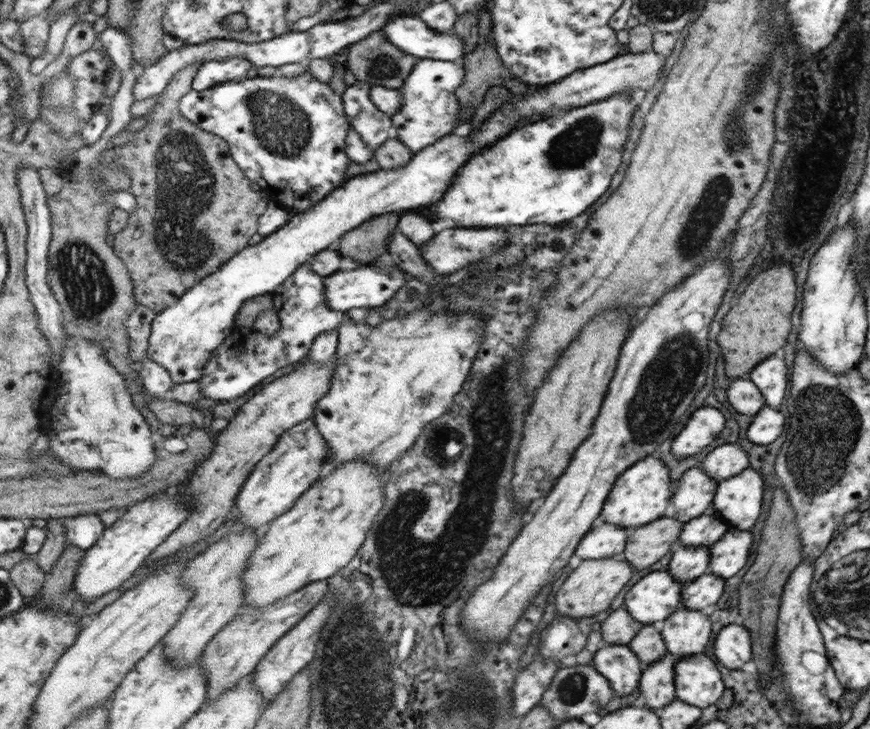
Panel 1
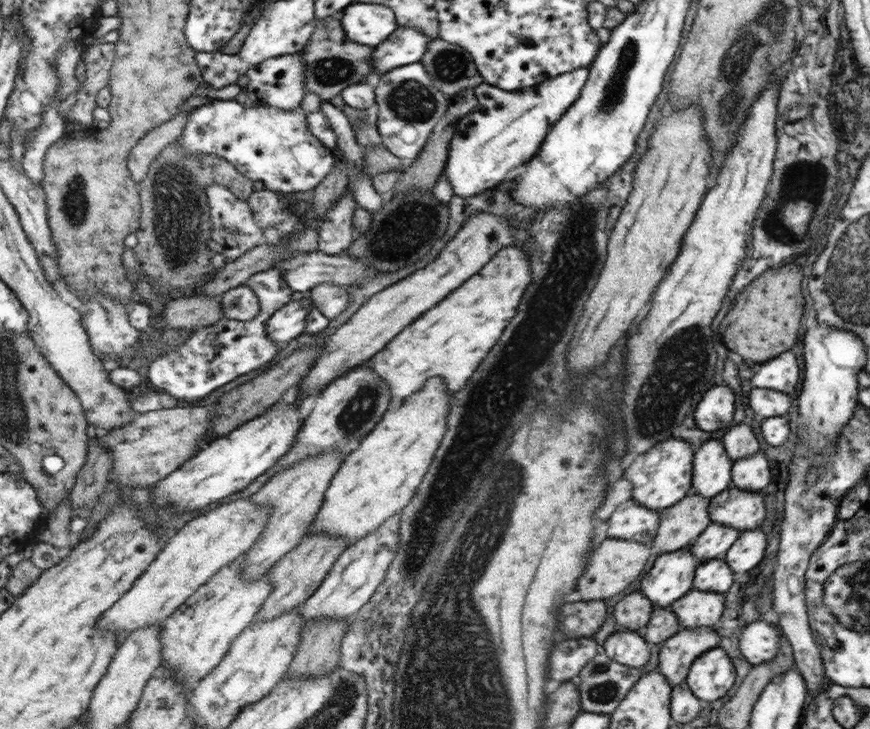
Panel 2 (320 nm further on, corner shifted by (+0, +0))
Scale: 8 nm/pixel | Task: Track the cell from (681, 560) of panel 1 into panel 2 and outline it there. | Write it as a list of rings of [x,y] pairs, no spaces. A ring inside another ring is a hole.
[[[710,522],[691,542],[689,548],[691,548],[692,555],[696,556],[697,560],[702,560],[702,563],[706,560],[721,558],[737,540],[739,533],[734,528]]]

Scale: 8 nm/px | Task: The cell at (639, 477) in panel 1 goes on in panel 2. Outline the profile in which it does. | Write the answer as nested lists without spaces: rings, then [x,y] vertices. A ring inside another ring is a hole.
[[[673,437],[657,444],[657,448],[653,448],[651,452],[639,454],[623,474],[632,486],[630,499],[654,511],[672,507],[683,499],[691,488],[691,460],[694,460],[694,454],[688,441]]]

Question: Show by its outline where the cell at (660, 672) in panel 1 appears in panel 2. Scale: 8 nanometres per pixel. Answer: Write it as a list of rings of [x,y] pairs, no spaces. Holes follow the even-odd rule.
[[[716,626],[690,629],[681,628],[676,635],[671,636],[663,644],[660,644],[656,671],[660,672],[670,685],[675,686],[676,684],[683,683],[686,680],[689,667],[692,666],[692,663],[706,651],[719,645],[719,636],[715,632],[716,629]]]

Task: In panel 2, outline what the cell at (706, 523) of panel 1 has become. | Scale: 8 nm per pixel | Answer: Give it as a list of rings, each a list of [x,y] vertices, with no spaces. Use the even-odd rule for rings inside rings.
[[[730,485],[719,495],[709,498],[711,522],[739,532],[757,529],[767,514],[764,501],[768,496],[769,492],[744,491]]]

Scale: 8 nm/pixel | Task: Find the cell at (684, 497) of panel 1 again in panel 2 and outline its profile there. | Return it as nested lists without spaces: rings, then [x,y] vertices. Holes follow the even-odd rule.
[[[718,438],[705,441],[697,449],[693,463],[692,485],[696,495],[719,495],[731,485],[732,460]]]

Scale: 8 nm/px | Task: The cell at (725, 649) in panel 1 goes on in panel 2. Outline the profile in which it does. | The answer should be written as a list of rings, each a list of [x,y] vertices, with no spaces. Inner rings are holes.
[[[757,619],[739,632],[739,652],[750,665],[768,662],[780,651],[780,632],[773,624]]]

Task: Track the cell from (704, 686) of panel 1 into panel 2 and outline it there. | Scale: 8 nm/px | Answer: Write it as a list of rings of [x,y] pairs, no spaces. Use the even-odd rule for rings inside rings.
[[[719,646],[706,651],[689,667],[685,682],[695,698],[713,702],[722,696],[735,680],[735,669],[729,655]]]

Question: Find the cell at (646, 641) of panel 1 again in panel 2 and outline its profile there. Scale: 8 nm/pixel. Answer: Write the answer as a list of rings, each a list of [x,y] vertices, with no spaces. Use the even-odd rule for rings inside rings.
[[[671,607],[653,608],[651,619],[645,627],[641,628],[640,633],[644,640],[651,644],[663,644],[680,629],[680,621],[677,620]]]

